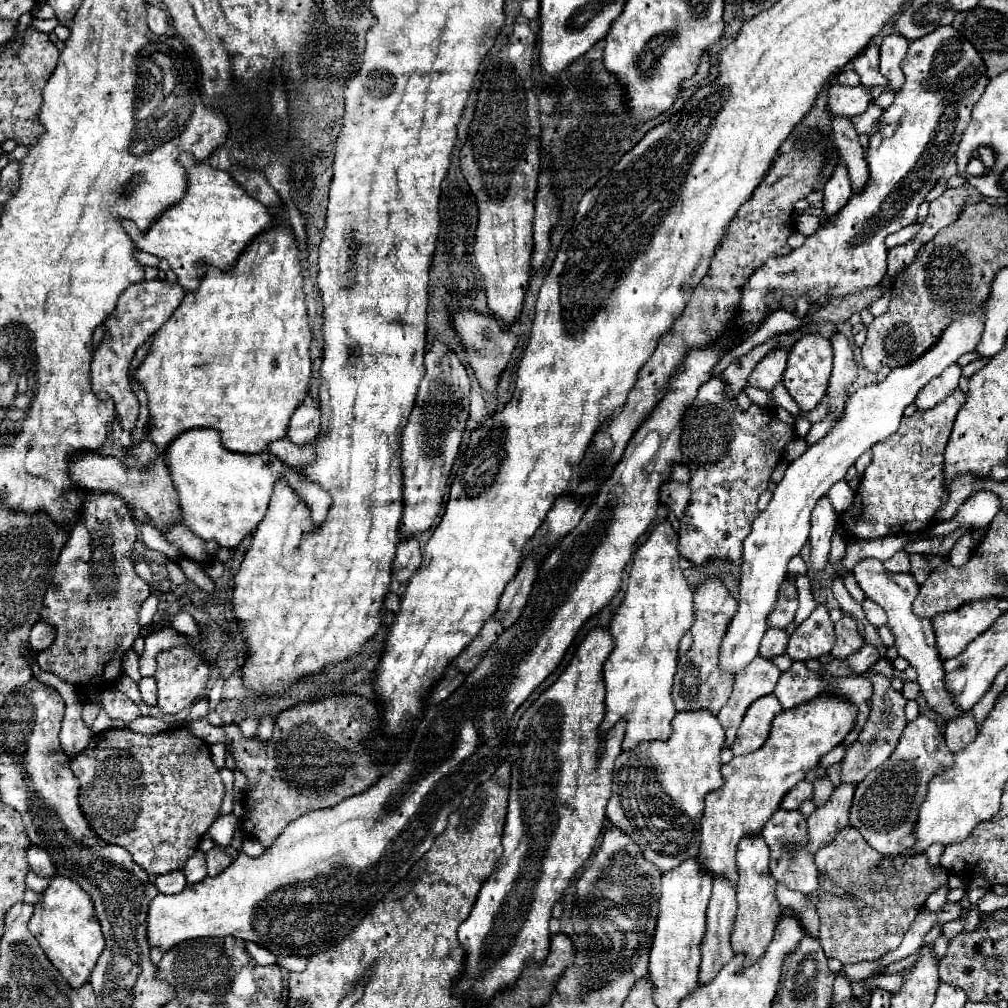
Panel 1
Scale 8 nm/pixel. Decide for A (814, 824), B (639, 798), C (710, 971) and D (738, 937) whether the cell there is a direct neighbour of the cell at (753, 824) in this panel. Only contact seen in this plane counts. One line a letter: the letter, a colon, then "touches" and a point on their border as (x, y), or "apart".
A: apart
B: touches (703, 807)
C: touches (725, 876)
D: touches (737, 850)

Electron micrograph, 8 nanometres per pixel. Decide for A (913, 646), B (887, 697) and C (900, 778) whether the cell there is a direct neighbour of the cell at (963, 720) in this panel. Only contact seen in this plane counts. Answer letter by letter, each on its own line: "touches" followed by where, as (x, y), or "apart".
A: touches (954, 717)
B: apart
C: touches (946, 743)

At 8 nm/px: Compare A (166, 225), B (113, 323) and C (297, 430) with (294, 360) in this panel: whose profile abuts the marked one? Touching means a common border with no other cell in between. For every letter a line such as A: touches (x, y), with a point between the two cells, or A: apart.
A: touches (245, 246)
B: touches (169, 316)
C: touches (290, 418)

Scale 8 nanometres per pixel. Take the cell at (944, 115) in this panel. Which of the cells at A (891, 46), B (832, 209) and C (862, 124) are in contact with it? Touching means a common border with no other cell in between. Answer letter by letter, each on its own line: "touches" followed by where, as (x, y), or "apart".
A: touches (901, 68)
B: touches (842, 209)
C: touches (879, 123)

